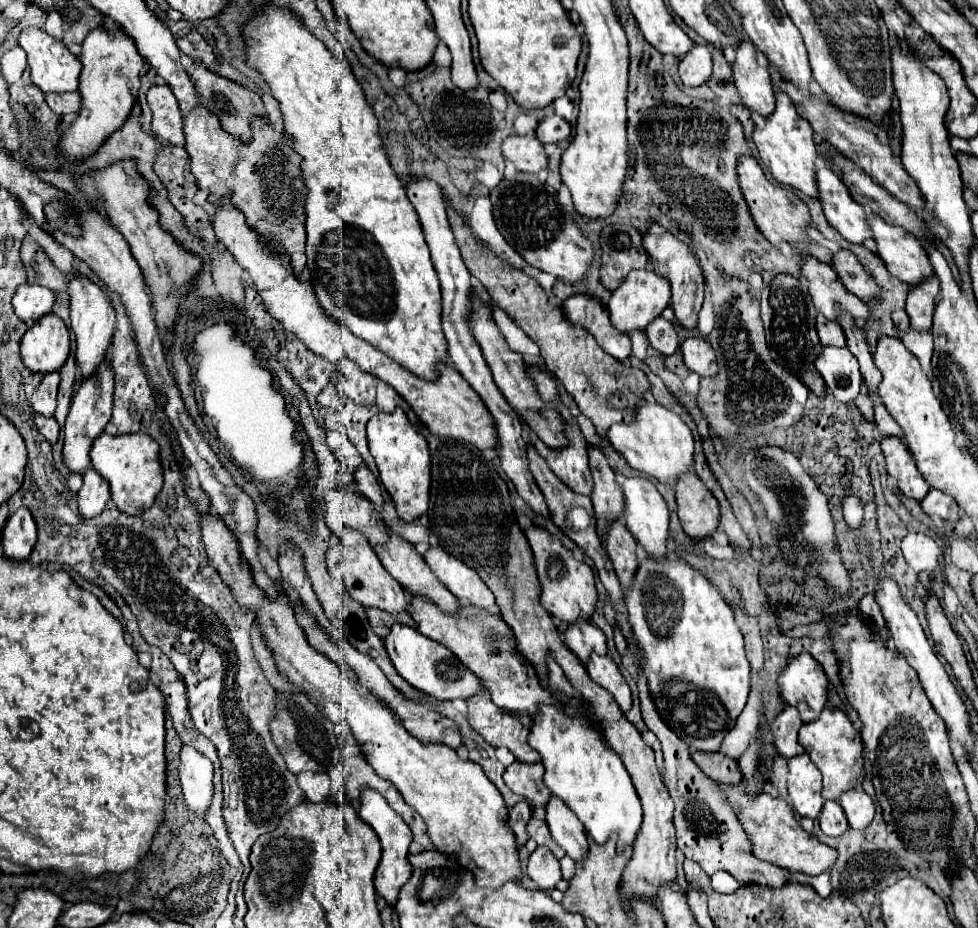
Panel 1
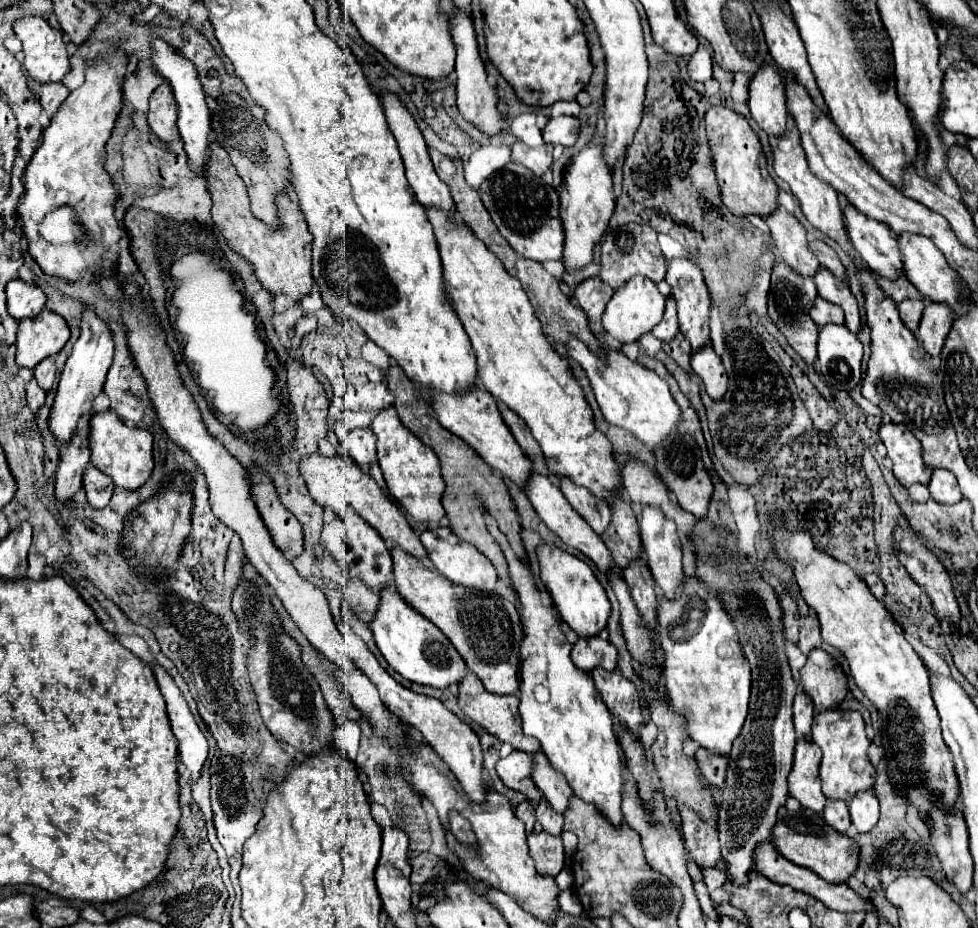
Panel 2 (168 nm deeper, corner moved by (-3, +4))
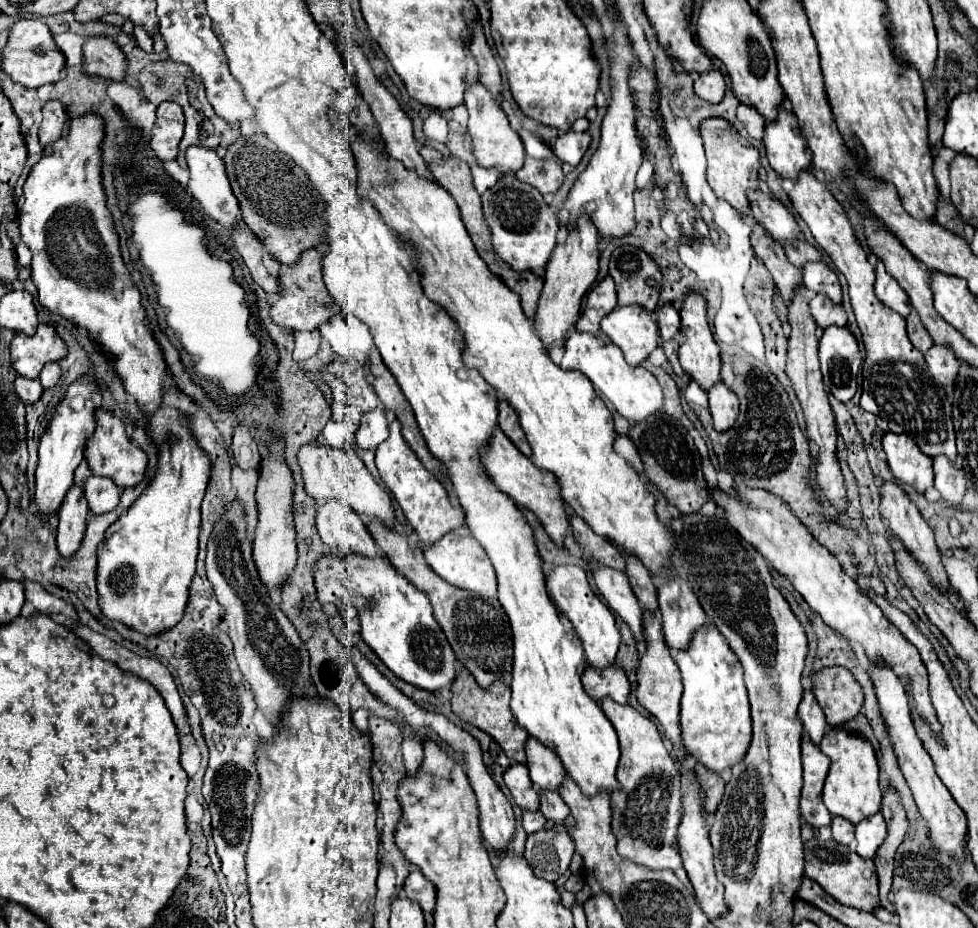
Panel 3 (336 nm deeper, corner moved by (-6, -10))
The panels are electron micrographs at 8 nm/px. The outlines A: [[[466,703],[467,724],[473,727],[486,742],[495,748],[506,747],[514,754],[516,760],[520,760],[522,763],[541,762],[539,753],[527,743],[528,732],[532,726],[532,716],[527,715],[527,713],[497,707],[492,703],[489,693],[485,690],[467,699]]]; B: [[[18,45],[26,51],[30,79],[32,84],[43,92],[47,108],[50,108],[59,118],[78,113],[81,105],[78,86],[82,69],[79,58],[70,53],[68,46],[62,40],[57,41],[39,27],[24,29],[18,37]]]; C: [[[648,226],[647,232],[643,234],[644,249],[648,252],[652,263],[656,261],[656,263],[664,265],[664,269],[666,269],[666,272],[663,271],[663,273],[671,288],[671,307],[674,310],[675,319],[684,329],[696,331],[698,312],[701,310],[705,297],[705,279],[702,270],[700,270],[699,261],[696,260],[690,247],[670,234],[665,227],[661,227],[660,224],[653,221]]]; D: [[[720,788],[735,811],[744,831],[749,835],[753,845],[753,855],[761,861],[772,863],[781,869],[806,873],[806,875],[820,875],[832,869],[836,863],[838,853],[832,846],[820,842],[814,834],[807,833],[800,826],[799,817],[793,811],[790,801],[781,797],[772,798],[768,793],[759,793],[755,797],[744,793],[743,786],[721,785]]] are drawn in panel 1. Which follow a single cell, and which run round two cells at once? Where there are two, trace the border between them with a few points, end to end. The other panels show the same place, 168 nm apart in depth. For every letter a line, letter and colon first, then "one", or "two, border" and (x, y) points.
A: one
B: two, border (77, 91), (52, 91), (44, 95)
C: one
D: one

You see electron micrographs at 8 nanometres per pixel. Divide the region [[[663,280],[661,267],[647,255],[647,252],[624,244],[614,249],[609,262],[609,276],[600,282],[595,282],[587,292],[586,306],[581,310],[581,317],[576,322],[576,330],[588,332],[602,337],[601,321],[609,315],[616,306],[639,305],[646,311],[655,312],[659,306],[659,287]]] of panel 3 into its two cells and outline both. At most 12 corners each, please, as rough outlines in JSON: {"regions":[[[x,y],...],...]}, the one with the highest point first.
{"regions":[[[614,249],[617,306],[659,306],[661,267],[647,252]],[[614,280],[595,282],[576,330],[602,337],[602,318],[617,306]]]}

